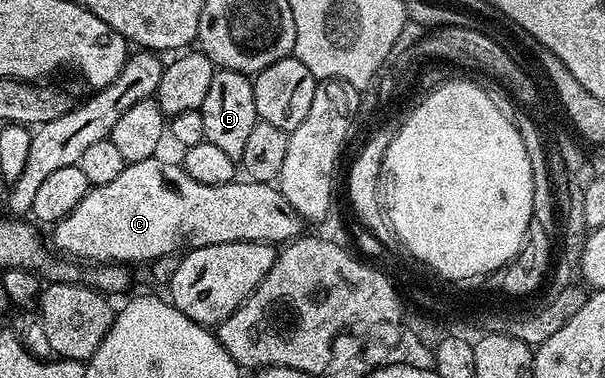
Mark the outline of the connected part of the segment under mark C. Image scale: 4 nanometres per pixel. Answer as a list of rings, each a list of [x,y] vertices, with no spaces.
[[[160,157],[128,163],[115,181],[89,186],[86,197],[51,228],[50,243],[61,256],[81,264],[148,265],[158,257],[187,253],[194,247],[219,243],[283,245],[301,234],[300,214],[279,186],[240,182],[202,185],[187,175],[179,162],[163,163]]]

